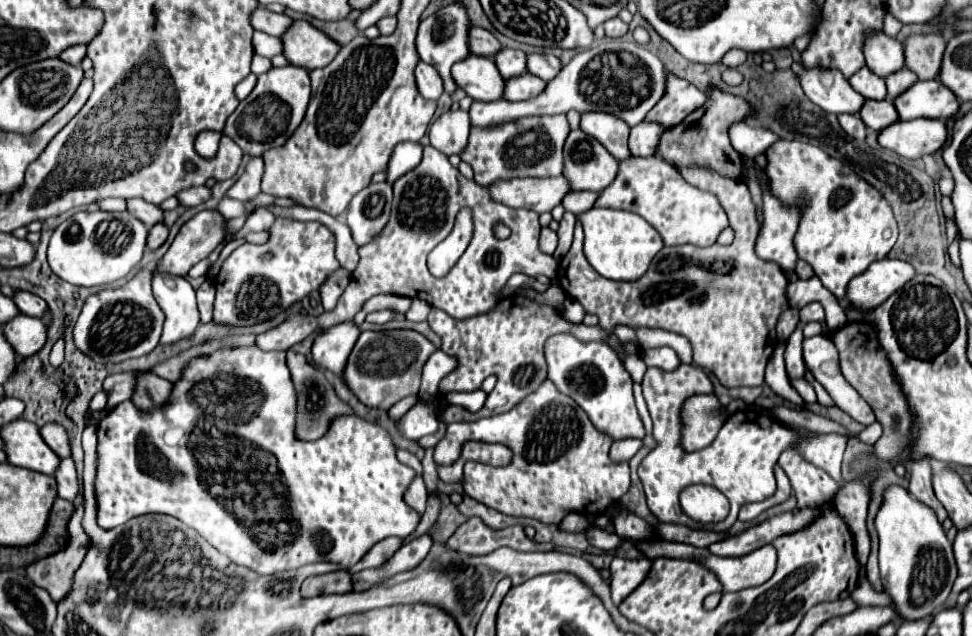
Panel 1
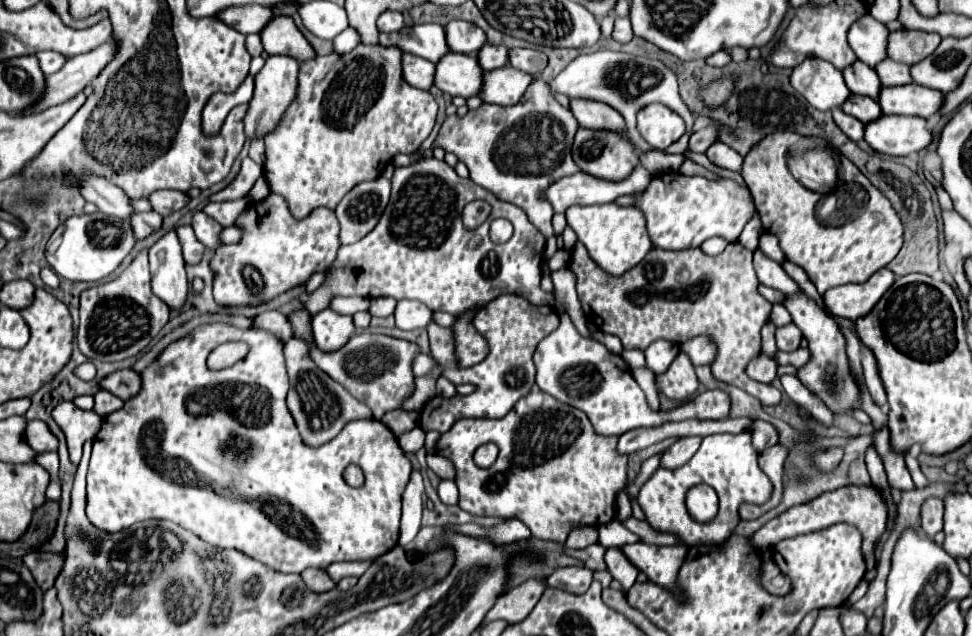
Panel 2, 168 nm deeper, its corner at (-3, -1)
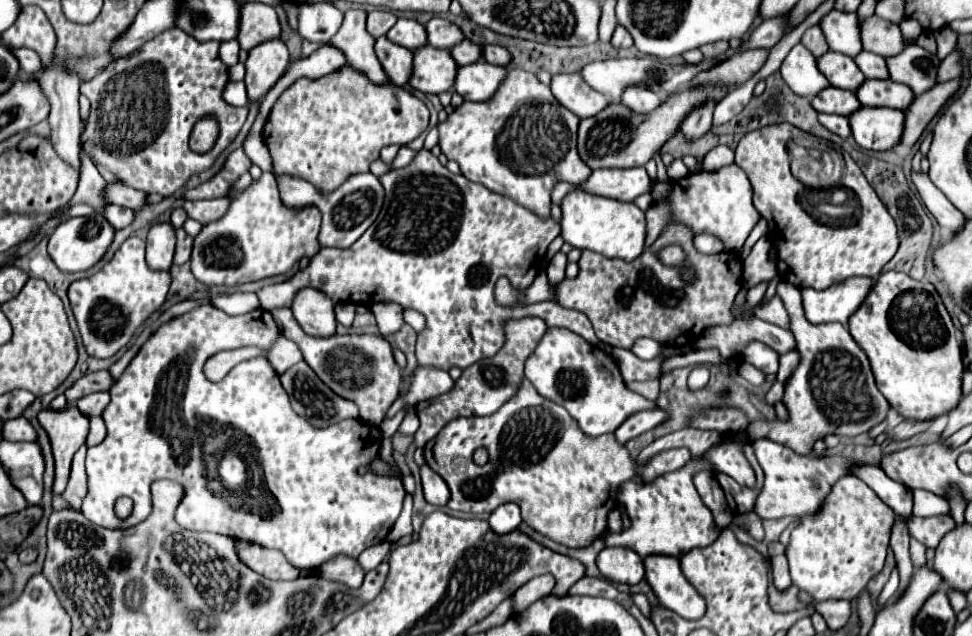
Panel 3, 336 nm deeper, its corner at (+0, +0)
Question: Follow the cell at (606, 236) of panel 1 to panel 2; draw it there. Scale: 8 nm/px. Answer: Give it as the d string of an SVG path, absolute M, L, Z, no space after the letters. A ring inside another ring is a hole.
M618 204L600 206L570 206L566 210L566 220L578 234L578 240L586 246L590 258L610 276L622 276L634 266L638 266L646 254L652 250L652 240L646 232L646 220L640 210L622 208Z

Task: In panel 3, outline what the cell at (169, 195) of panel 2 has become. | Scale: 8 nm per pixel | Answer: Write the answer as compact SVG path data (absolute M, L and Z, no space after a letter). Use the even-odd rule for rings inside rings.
M117 181L117 183L107 183L105 185L105 201L137 211L145 205L145 193L135 191L135 189Z

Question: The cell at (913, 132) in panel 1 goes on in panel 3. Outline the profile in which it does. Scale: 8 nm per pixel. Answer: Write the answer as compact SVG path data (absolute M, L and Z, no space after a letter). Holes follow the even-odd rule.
M859 107L849 115L851 133L861 149L887 151L899 143L905 113L891 107Z

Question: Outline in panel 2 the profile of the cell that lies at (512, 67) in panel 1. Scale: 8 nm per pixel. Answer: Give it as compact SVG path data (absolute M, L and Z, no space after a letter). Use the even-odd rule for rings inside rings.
M486 44L480 52L478 52L478 60L482 64L482 68L486 72L490 70L498 70L498 68L504 68L508 66L508 48L506 46L490 46Z

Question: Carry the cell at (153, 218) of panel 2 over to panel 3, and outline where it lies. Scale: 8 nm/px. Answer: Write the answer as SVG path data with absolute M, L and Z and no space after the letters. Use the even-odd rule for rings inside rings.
M107 205L105 207L105 219L111 223L113 229L123 229L133 221L133 211L119 205Z

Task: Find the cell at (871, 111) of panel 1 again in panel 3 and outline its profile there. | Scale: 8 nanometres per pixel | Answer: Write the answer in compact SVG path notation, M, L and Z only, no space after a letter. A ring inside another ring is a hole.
M827 87L811 99L811 107L815 107L817 113L839 113L839 115L847 117L853 111L857 111L861 107L861 103L855 99L853 91Z

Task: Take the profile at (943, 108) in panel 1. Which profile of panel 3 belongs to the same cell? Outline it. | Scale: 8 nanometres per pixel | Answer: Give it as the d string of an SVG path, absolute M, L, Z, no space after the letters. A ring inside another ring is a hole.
M865 79L855 91L861 105L867 107L893 107L905 111L911 105L913 93L909 87L889 79Z

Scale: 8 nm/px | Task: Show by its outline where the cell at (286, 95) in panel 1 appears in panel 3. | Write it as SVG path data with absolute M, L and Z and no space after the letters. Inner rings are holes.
M269 39L253 47L245 61L245 85L251 101L267 95L289 65L289 51L281 39Z

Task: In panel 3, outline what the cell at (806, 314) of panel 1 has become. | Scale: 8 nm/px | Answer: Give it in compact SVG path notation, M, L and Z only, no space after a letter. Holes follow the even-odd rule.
M781 281L777 287L777 295L783 299L785 309L791 321L791 333L797 341L799 351L799 365L789 379L785 381L785 395L783 403L787 407L787 421L777 419L761 419L753 421L747 427L749 437L757 439L771 439L785 447L791 447L797 455L809 455L817 439L827 435L847 435L855 437L867 433L875 425L879 425L891 405L883 399L881 391L875 385L869 359L863 349L853 341L851 333L841 323L827 323L827 325L813 325L803 315L801 305L801 291L791 283Z

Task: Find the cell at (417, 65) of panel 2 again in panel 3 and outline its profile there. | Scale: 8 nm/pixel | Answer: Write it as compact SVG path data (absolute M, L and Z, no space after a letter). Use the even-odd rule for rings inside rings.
M379 37L375 41L375 55L393 85L407 85L407 75L411 75L411 51L391 43L387 37Z

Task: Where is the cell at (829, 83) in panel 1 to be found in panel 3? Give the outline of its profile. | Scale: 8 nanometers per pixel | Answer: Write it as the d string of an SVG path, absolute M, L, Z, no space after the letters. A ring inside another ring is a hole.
M797 43L783 59L781 75L791 91L795 91L799 97L813 99L815 93L829 87L823 73L819 73L819 69L815 67L815 57L801 43Z

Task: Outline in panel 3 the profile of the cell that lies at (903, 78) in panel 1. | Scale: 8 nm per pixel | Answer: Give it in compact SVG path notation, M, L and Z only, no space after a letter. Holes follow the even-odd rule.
M861 51L855 59L857 67L863 71L863 75L867 79L885 79L887 77L887 69L885 69L885 59L867 51Z

